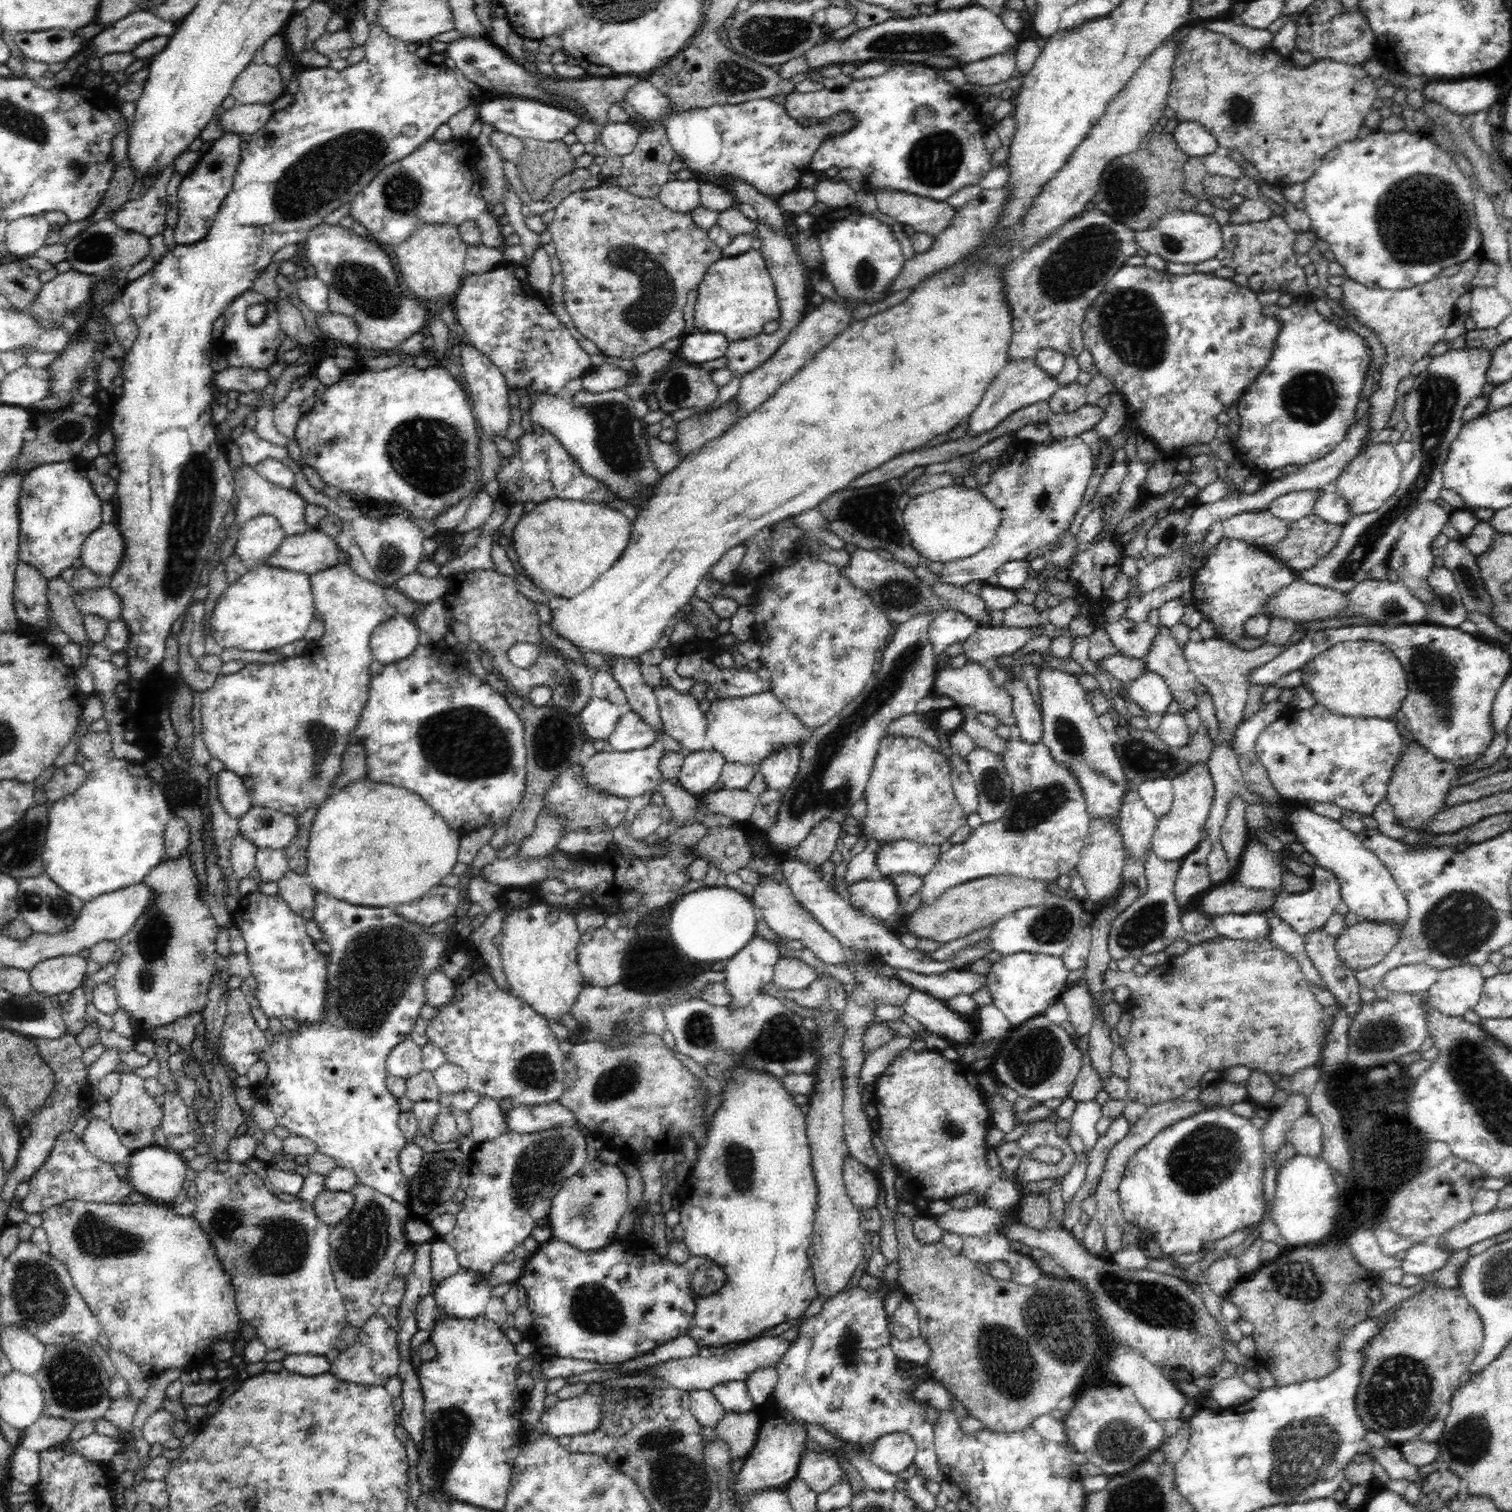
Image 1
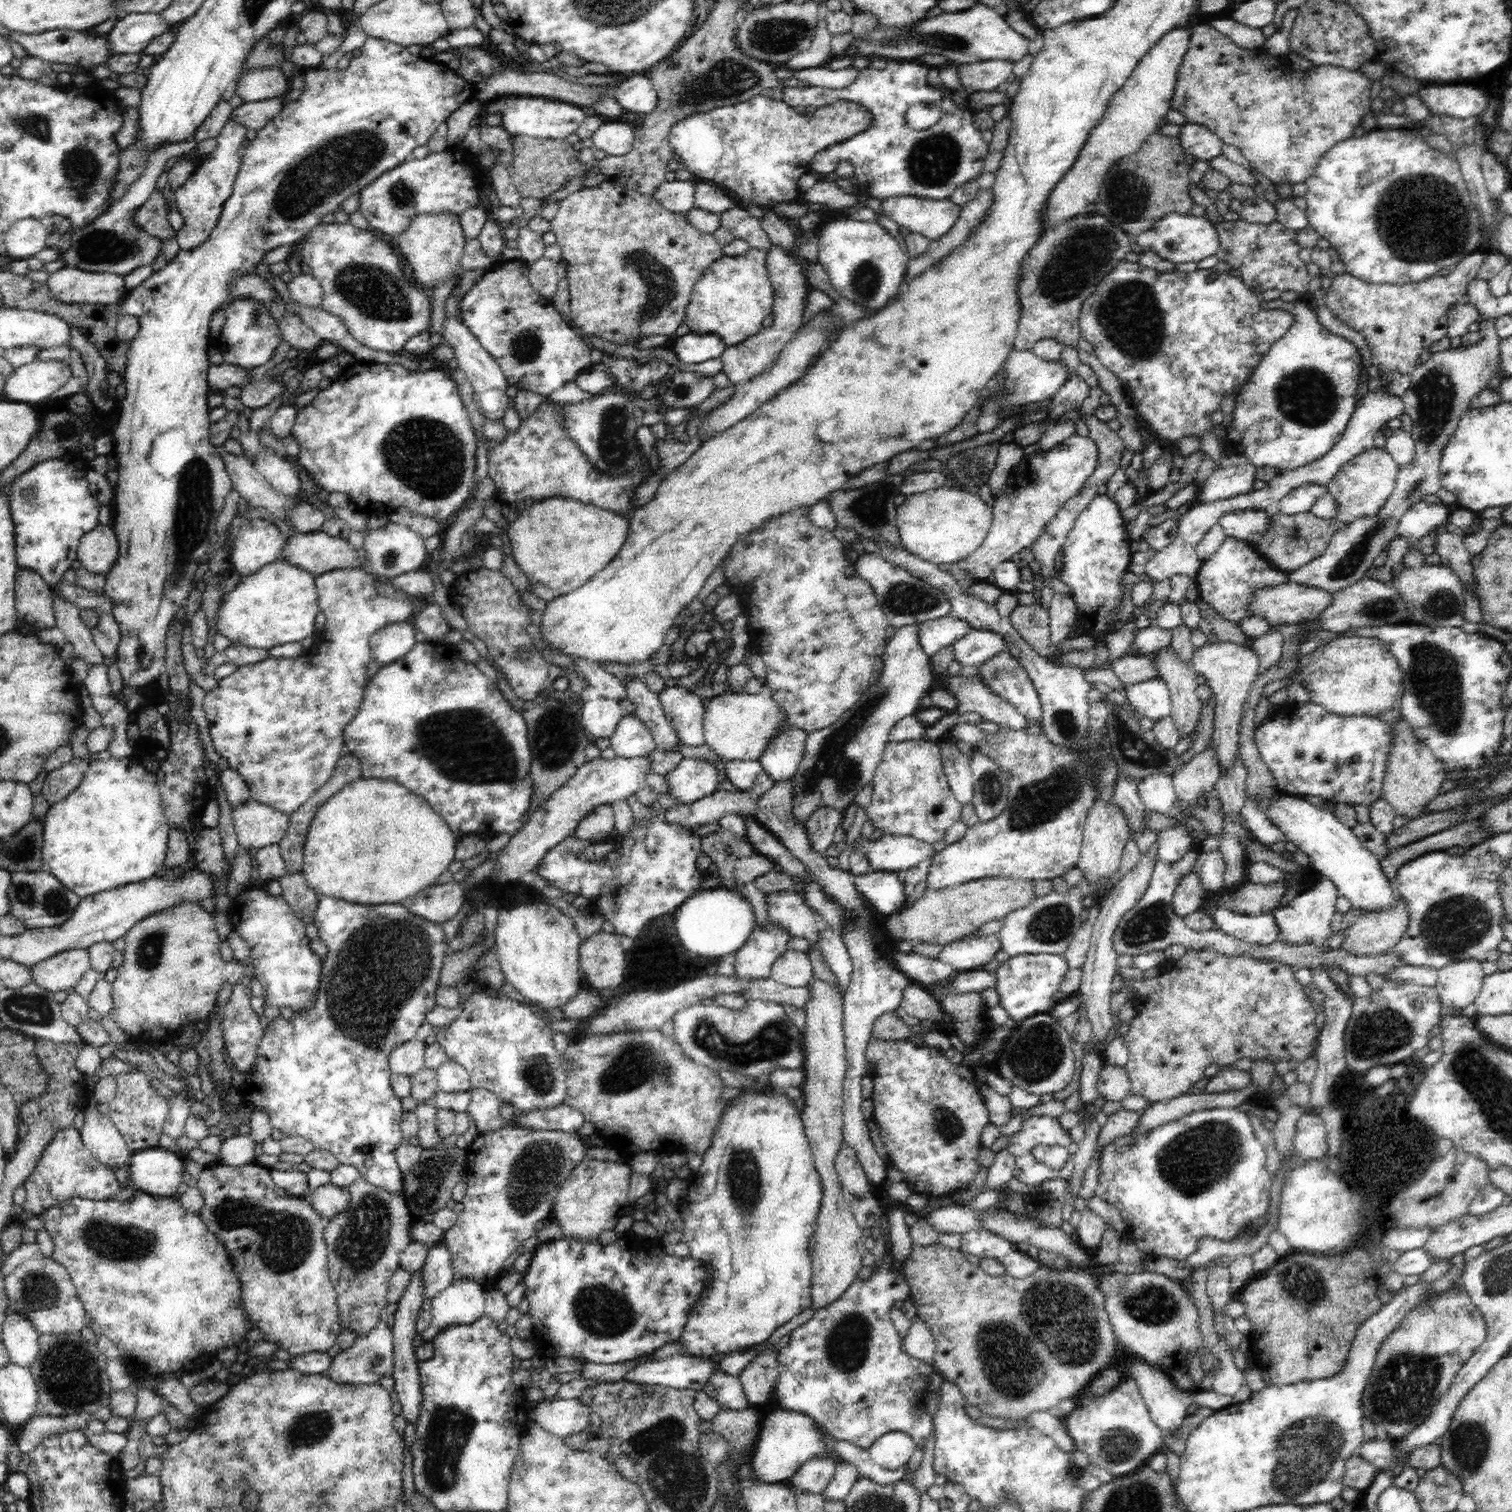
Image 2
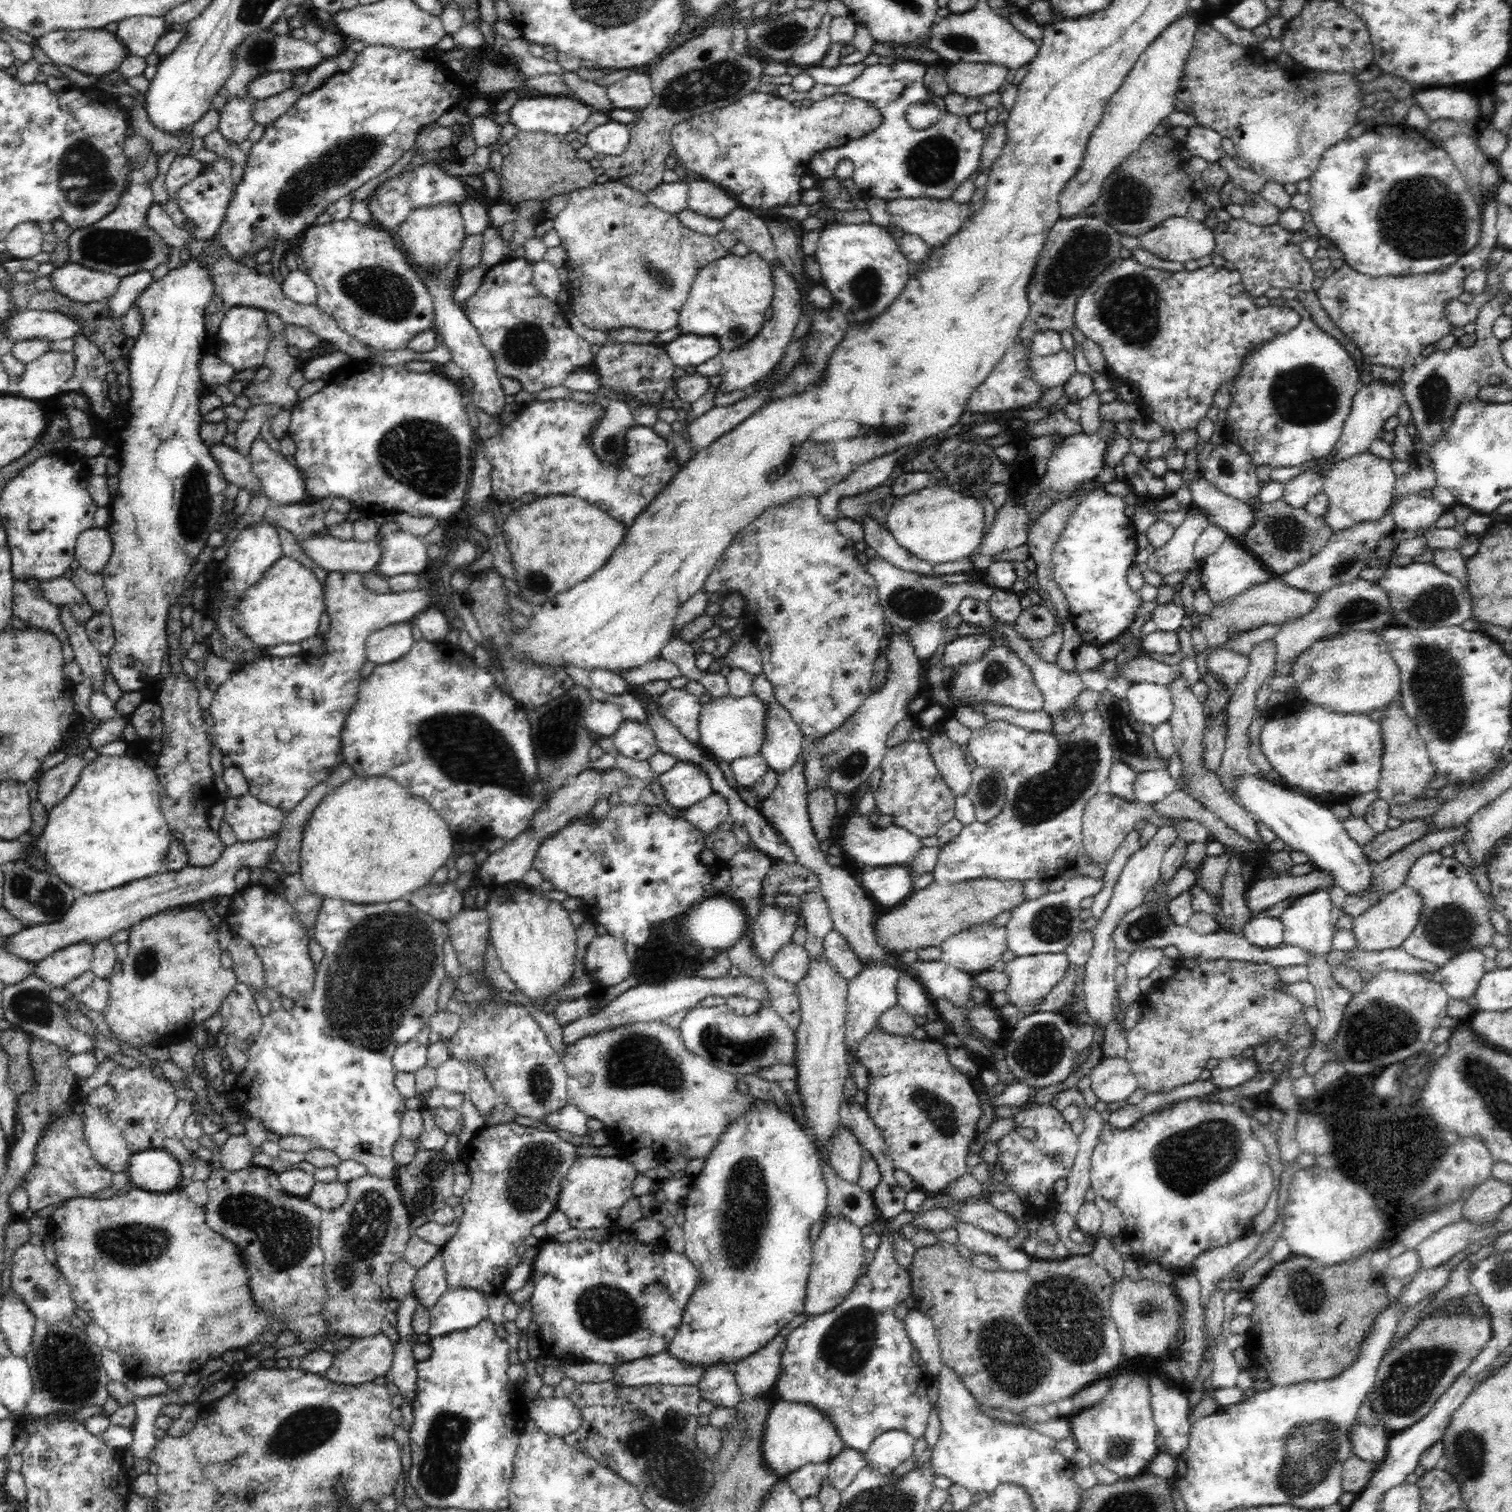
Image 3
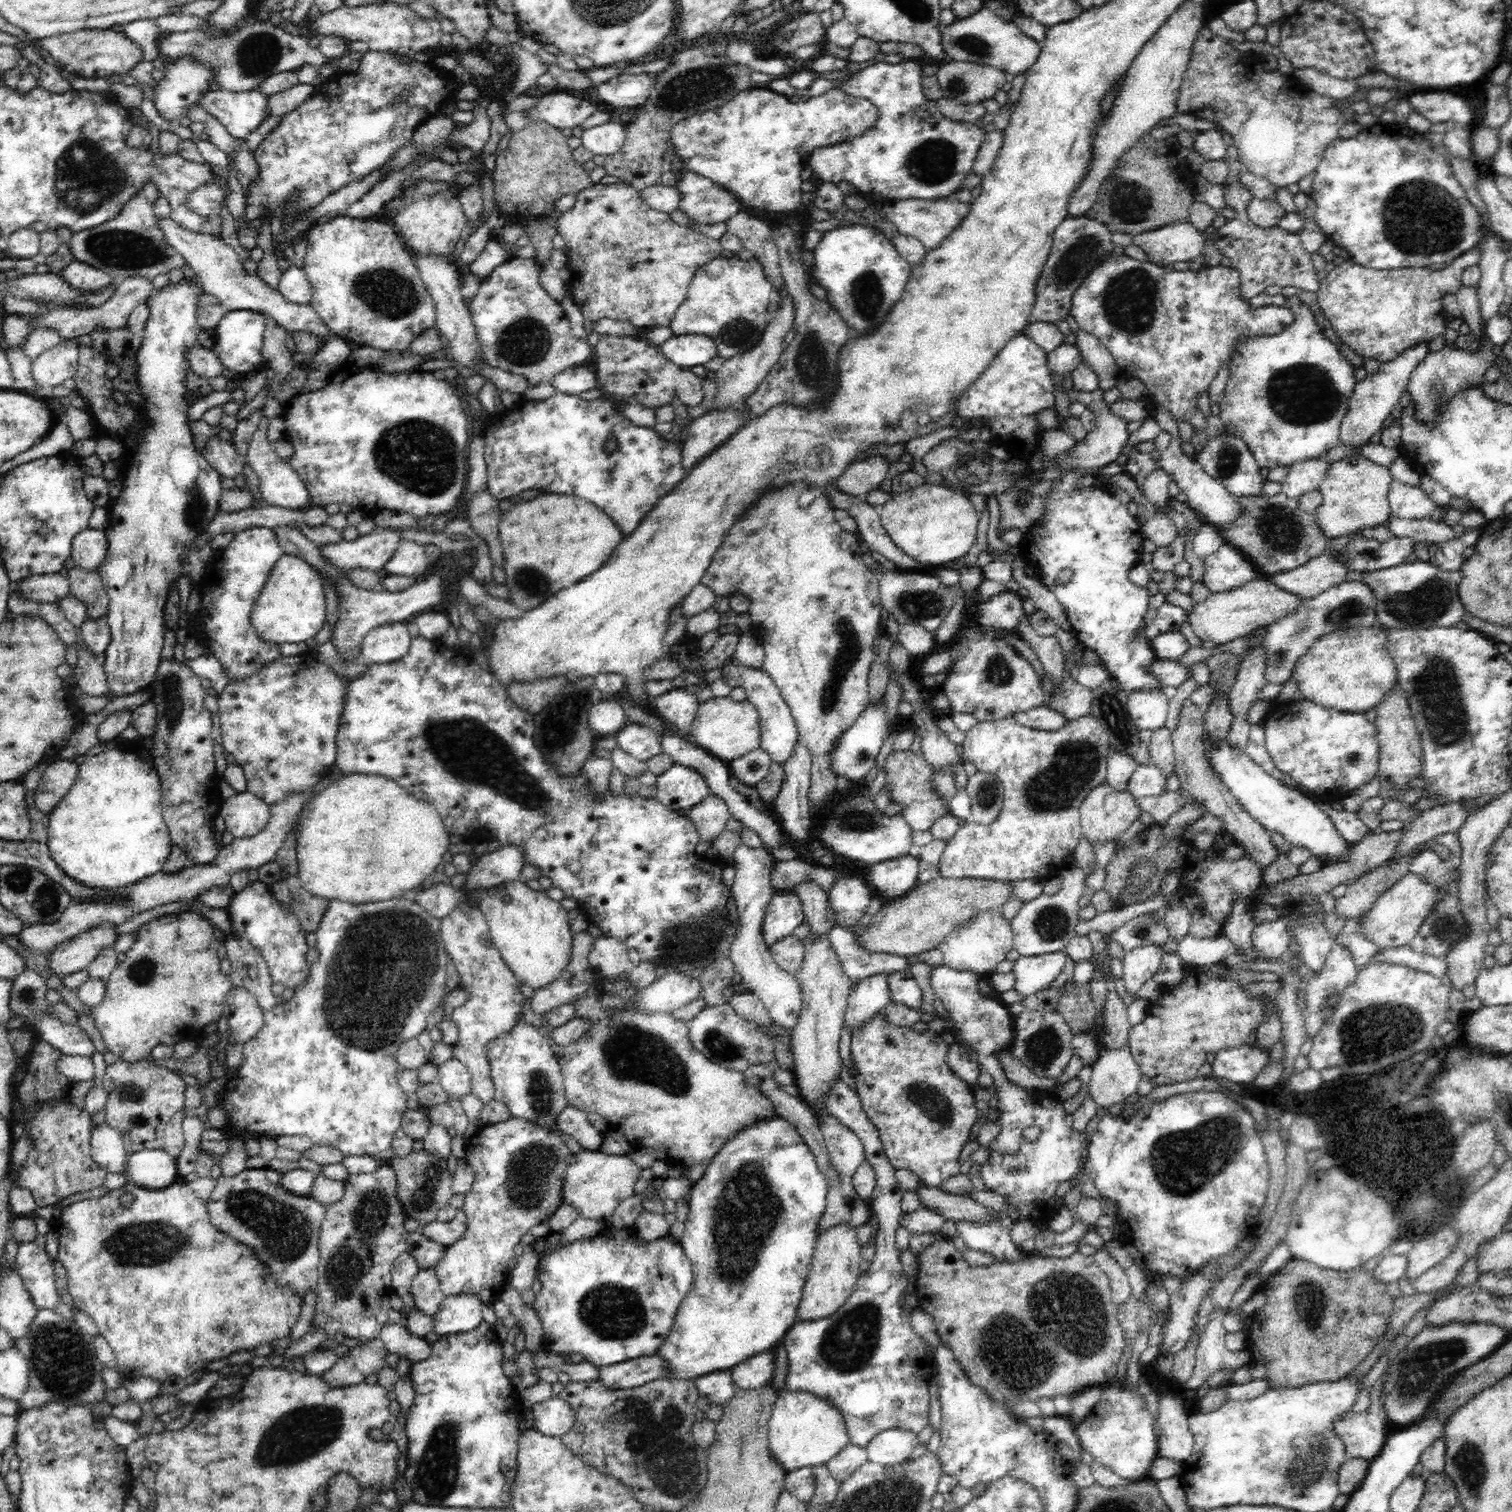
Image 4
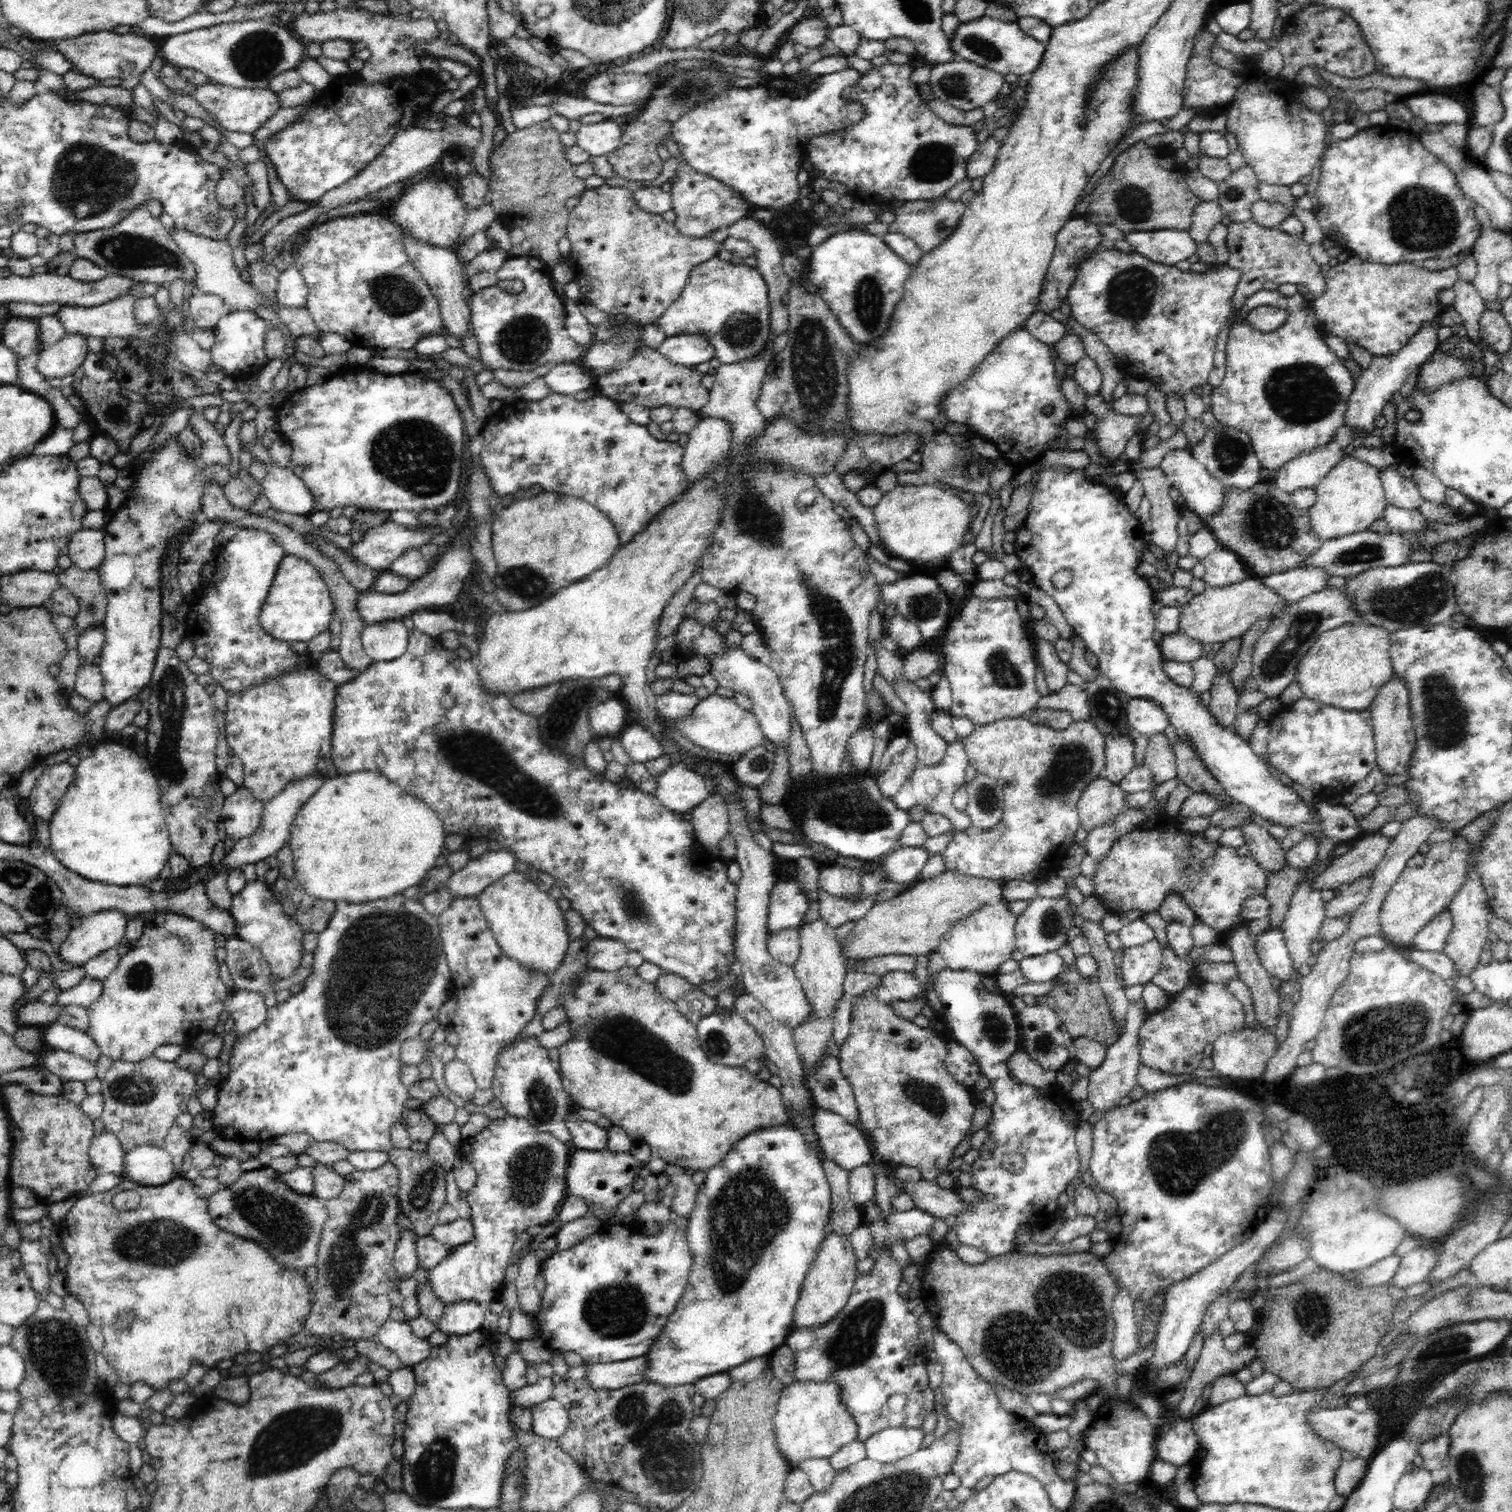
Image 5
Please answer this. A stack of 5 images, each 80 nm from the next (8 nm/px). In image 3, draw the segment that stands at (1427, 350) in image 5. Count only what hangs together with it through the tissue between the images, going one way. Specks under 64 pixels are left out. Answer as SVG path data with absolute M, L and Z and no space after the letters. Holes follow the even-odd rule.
M1372 380L1367 385L1361 384L1357 394L1354 396L1353 404L1349 416L1342 426L1342 432L1337 443L1334 445L1331 456L1324 460L1320 466L1321 476L1326 476L1326 472L1336 461L1346 460L1347 457L1362 454L1368 451L1370 444L1379 438L1379 434L1386 424L1386 420L1397 415L1400 406L1404 403L1404 392L1401 387L1389 385L1385 382Z

